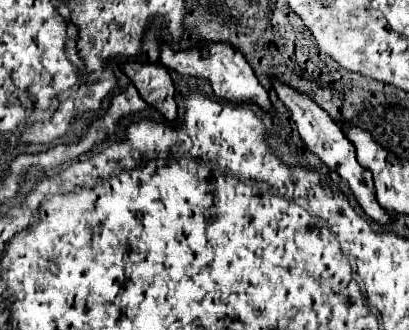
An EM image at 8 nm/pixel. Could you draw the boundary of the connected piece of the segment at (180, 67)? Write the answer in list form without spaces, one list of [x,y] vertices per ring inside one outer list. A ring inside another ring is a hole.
[[[201,42],[199,46],[193,46],[189,50],[171,50],[169,44],[161,44],[159,46],[159,62],[165,68],[171,68],[179,74],[185,76],[199,76],[211,82],[215,96],[225,98],[225,100],[233,100],[233,102],[255,102],[259,104],[263,110],[271,110],[271,102],[269,96],[265,92],[265,88],[259,84],[253,68],[249,66],[249,62],[245,60],[245,56],[233,48],[233,44],[229,42]]]

